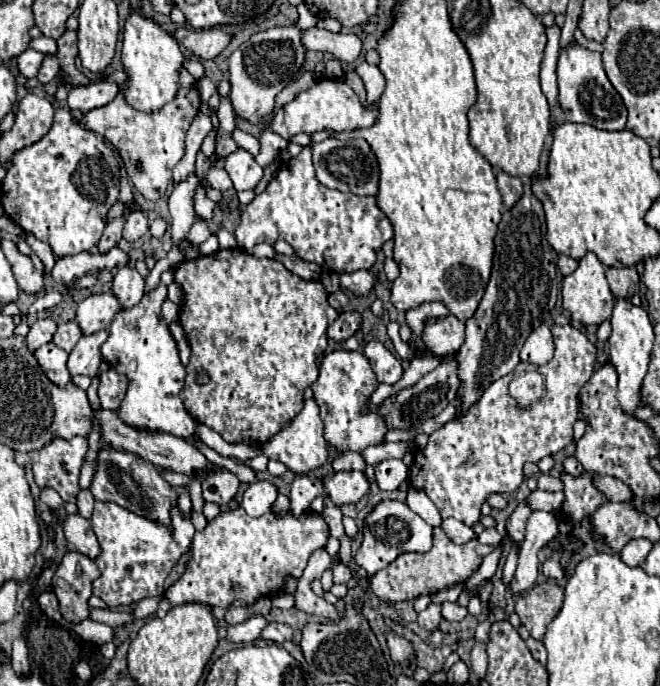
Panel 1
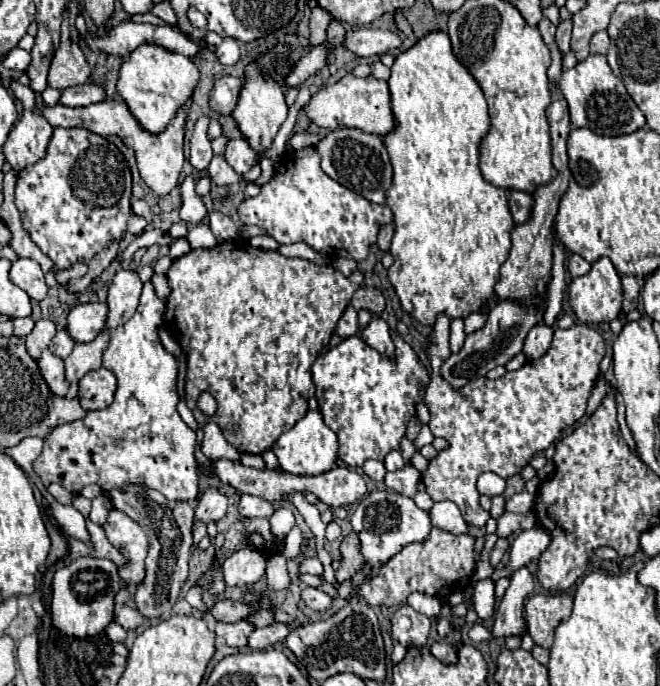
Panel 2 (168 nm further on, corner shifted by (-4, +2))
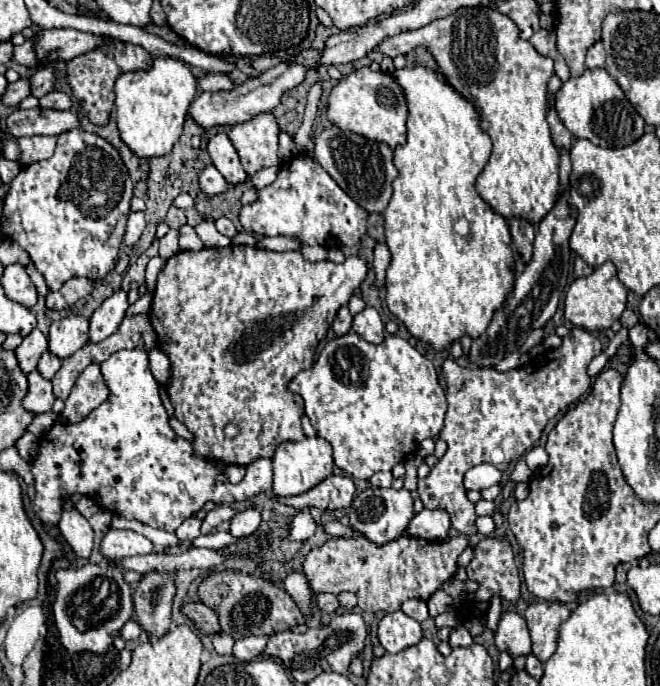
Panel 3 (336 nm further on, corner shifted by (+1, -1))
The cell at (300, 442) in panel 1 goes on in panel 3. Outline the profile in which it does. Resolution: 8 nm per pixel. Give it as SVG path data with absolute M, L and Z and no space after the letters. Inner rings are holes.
M305 436L299 442L287 440L277 446L273 456L273 492L279 496L293 496L311 490L323 478L333 472L333 456L331 446L327 440L319 436Z

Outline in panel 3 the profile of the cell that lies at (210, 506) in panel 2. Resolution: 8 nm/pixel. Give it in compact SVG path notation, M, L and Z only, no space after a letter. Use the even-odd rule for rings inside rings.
M187 518L179 528L177 528L177 536L179 536L179 540L193 540L193 538L197 538L201 532L199 532L199 528L201 528L201 520L199 518Z

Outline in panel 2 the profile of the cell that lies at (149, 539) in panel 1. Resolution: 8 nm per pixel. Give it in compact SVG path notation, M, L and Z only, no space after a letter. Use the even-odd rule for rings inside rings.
M112 509L104 525L108 541L128 557L128 567L120 569L120 577L126 585L140 585L144 579L144 557L148 551L148 539L138 523L126 513Z

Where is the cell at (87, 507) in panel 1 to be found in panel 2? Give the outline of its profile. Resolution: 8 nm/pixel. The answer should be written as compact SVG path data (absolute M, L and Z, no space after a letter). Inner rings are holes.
M98 495L96 499L92 499L92 511L90 511L90 521L94 521L96 525L104 525L108 513L112 511L112 503L108 499L108 495Z

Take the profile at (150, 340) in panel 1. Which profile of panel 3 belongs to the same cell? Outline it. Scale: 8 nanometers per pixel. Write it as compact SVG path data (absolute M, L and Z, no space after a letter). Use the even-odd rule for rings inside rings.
M141 348L119 350L101 364L101 372L111 392L109 398L97 410L93 410L85 420L77 424L57 422L39 440L39 452L31 464L31 472L35 476L35 490L37 490L33 510L45 524L59 522L61 500L75 492L91 496L97 502L97 506L113 514L125 516L129 520L139 520L143 524L149 524L151 528L161 528L169 532L175 532L183 520L197 514L207 500L241 502L255 494L271 492L271 480L273 480L271 458L253 460L249 464L245 478L233 486L227 480L227 474L223 470L215 468L209 460L195 456L193 444L173 432L169 424L169 416L161 404L159 384L153 378L149 368L147 350L141 350Z

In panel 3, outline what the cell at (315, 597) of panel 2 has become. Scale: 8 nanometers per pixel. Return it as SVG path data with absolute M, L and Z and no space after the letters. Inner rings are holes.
M317 594L317 606L319 606L321 612L333 614L339 608L339 602L333 594Z

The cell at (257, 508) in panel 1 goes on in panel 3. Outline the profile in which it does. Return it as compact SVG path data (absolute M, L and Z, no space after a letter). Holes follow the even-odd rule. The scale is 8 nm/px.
M245 508L233 516L229 532L233 536L251 536L253 532L257 532L259 524L261 524L261 512L257 508Z

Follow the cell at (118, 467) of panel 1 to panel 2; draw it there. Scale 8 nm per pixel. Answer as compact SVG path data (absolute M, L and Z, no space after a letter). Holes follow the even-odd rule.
M130 485L124 491L110 491L110 501L114 509L126 513L130 519L134 519L148 537L148 555L146 555L146 575L142 583L136 589L136 607L138 611L148 617L156 619L162 615L168 615L184 587L184 581L188 577L188 559L190 559L190 547L192 547L192 525L194 525L194 509L190 503L184 501L168 501L162 493Z

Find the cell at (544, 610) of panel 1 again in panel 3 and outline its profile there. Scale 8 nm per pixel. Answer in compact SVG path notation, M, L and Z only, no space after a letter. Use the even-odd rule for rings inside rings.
M535 602L527 608L525 620L531 632L533 654L545 662L557 646L559 624L569 618L569 608L563 602Z

